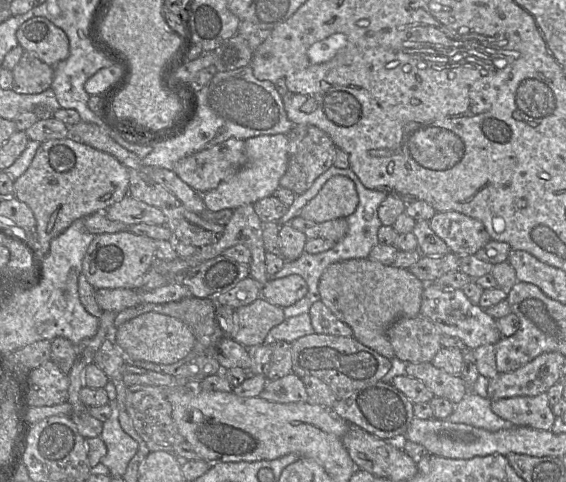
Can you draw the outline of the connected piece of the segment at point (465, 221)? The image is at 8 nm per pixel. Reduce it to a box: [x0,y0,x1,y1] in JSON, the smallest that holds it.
[429,211,491,257]

